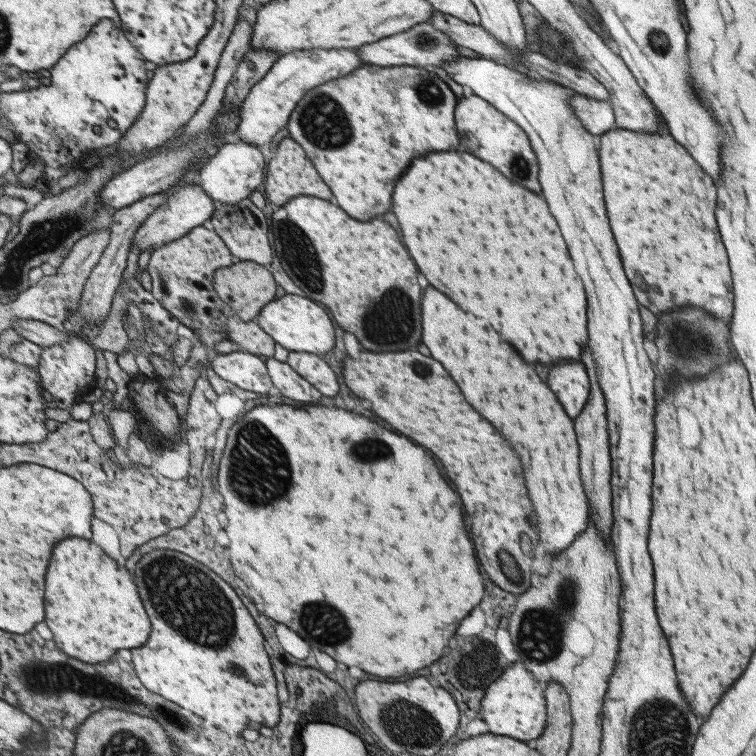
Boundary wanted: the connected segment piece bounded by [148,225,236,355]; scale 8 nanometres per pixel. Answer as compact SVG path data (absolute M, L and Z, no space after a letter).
M202 225L189 231L185 237L165 243L163 247L153 250L151 255L148 272L151 276L152 292L155 298L160 300L162 305L173 313L181 323L200 332L199 338L208 348L209 355L213 355L213 352L215 352L214 344L223 340L225 334L229 334L230 329L227 326L227 321L229 321L231 315L236 314L233 308L215 290L215 271L221 267L230 267L235 263L235 260L234 253L226 245L226 241L219 237L218 232L215 232L215 229L207 230Z

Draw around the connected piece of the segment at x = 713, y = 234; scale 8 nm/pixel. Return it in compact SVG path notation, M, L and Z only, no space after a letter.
M617 127L605 131L599 138L599 160L603 160L603 196L607 196L607 212L611 212L611 228L615 228L615 240L619 240L619 252L623 252L623 264L627 264L627 276L631 276L631 284L635 284L635 296L639 296L639 278L641 278L641 296L643 304L649 312L661 314L673 308L683 308L683 306L693 306L693 308L703 308L709 316L715 316L717 320L729 321L734 312L734 286L731 284L733 278L729 278L729 266L727 266L727 256L723 250L723 244L717 234L715 226L715 188L711 184L711 178L697 166L696 161L681 146L669 132L643 133L620 129Z

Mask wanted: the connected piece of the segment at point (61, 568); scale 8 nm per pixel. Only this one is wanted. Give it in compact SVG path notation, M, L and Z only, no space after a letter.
M71 538L55 546L47 574L47 620L63 652L89 664L103 663L123 650L149 640L151 620L129 568L111 558L92 539Z

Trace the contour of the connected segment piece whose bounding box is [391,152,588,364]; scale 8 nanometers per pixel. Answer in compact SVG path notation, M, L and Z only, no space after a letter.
M435 152L415 160L415 164L407 168L407 176L403 176L399 188L395 188L395 208L391 208L391 212L429 286L447 292L451 300L459 300L461 304L475 298L483 300L485 310L493 308L491 312L499 314L499 336L511 340L531 362L555 364L579 360L588 341L585 294L543 198L509 182L471 154Z

